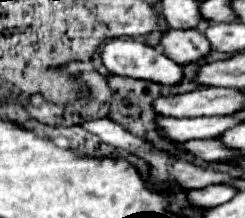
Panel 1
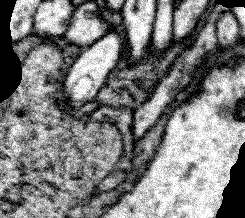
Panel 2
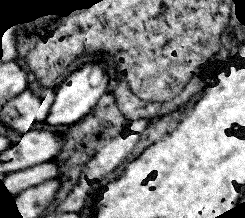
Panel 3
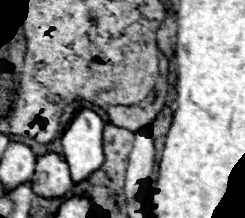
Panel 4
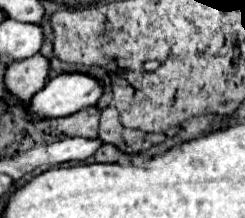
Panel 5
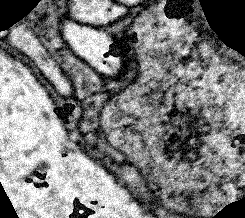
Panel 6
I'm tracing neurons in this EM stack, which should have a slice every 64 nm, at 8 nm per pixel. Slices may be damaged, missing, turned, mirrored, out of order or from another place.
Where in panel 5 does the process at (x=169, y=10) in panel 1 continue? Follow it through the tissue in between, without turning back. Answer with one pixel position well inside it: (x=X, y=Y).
(x=12, y=41)

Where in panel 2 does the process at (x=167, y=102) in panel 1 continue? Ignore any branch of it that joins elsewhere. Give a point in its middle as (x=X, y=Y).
(x=139, y=13)

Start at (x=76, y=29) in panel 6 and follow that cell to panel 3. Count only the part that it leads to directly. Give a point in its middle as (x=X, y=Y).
(x=83, y=87)

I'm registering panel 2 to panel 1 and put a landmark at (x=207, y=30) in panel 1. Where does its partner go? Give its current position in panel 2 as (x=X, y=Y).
(x=66, y=7)

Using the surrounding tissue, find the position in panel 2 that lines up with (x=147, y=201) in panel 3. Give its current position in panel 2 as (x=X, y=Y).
(x=222, y=104)

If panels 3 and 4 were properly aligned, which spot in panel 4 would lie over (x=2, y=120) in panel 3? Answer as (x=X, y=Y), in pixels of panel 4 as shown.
(x=36, y=185)

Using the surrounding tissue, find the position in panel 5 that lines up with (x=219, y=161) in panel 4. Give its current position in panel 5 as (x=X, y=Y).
(x=112, y=217)

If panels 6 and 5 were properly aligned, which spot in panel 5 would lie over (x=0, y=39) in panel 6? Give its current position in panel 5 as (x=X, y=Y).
(x=5, y=186)

